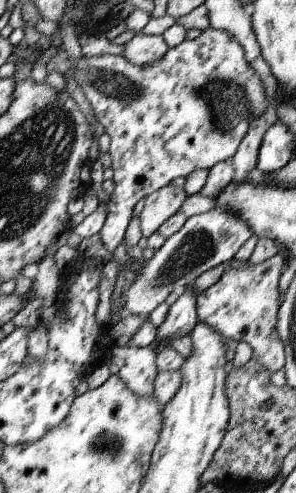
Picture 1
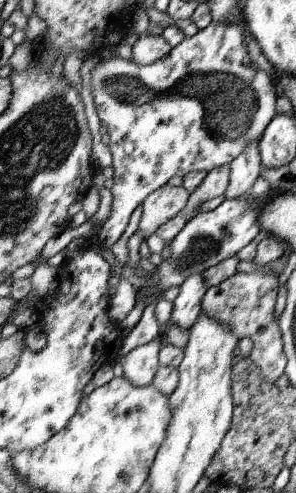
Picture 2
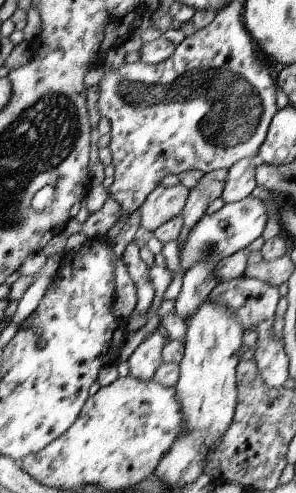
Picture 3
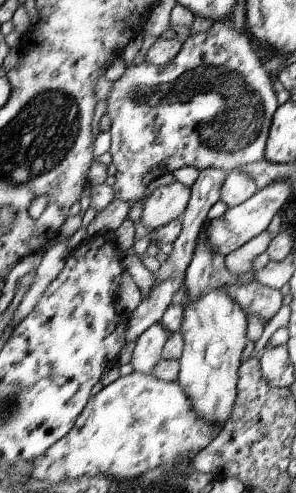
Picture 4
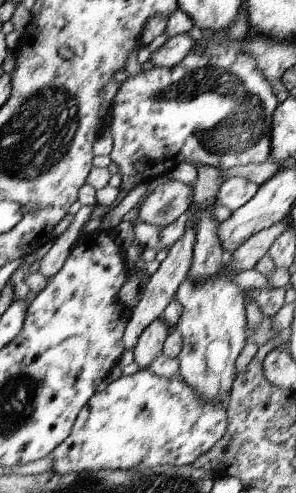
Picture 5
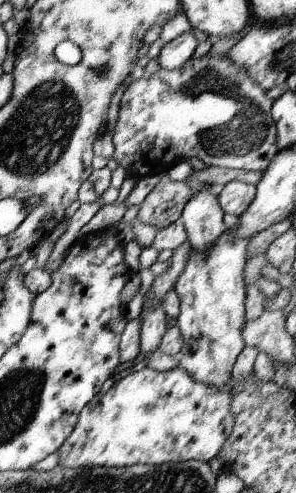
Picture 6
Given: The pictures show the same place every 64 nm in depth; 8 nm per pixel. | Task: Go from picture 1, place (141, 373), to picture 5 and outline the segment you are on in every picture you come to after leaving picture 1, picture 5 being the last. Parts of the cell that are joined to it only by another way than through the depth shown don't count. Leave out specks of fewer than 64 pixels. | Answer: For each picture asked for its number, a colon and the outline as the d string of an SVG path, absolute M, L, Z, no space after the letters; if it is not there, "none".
2: M155 336L151 342L131 350L119 364L123 366L123 378L127 378L131 384L145 386L153 384L153 376L157 374L159 366L159 352L163 348L163 336Z
3: M155 328L155 332L151 332L131 354L131 358L127 358L127 366L129 366L129 376L137 378L137 380L151 380L153 374L157 372L157 368L163 364L163 358L159 356L163 346L167 344L165 334Z
4: M155 322L135 340L131 366L137 374L151 374L153 366L161 360L161 352L167 338L169 332L159 322Z
5: M159 312L159 316L149 326L145 326L145 330L141 332L139 342L133 350L133 358L139 364L139 368L145 370L153 362L153 358L157 358L163 352L163 342L167 338L167 334L169 334L169 326L165 324L165 320Z

